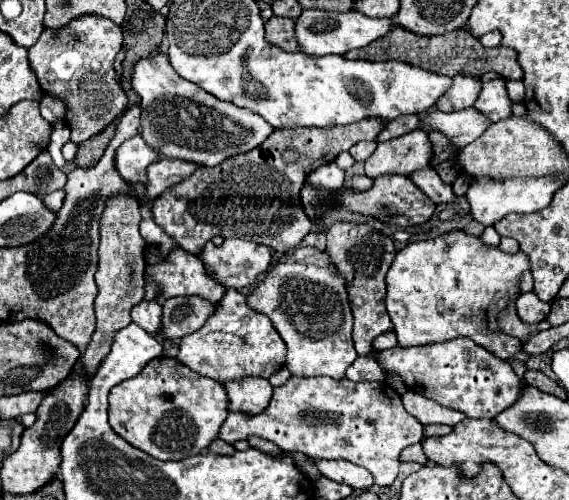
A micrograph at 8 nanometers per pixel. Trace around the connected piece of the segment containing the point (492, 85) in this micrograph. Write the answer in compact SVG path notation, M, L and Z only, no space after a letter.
M506 78L484 82L482 92L474 104L474 108L484 112L490 118L490 122L498 122L506 118L508 114L512 114L512 106L514 102L510 100L508 90L506 90Z

